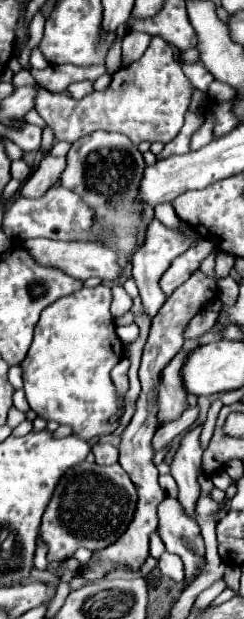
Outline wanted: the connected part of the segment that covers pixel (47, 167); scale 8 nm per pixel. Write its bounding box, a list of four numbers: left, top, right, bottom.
[19,155,65,197]

